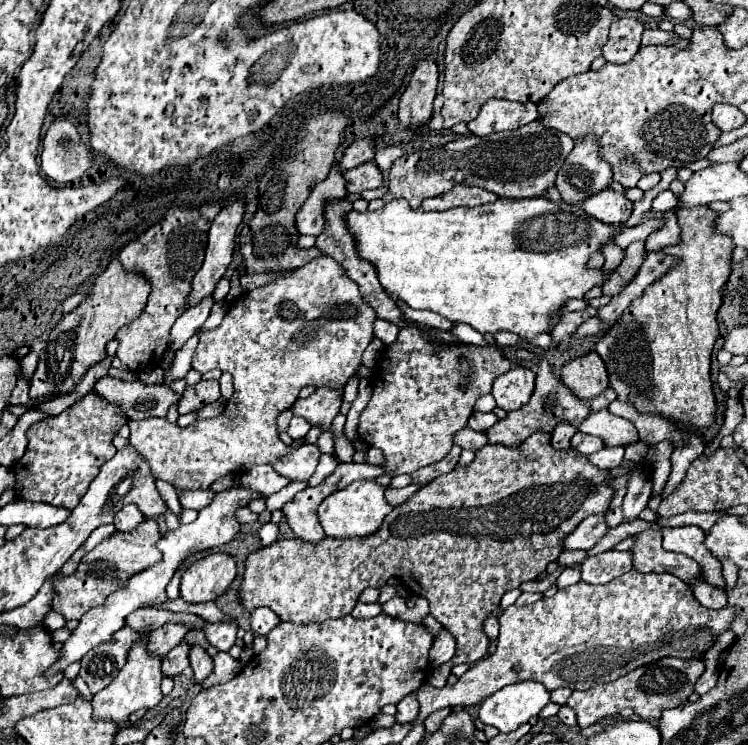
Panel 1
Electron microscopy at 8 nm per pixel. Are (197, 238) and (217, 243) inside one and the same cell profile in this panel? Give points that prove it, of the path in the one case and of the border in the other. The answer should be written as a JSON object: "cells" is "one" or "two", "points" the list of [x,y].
{"cells":"two","points":[[185,308],[188,294],[191,292],[192,280],[200,271],[205,260],[208,232],[212,227],[212,222],[221,212],[221,207]]}

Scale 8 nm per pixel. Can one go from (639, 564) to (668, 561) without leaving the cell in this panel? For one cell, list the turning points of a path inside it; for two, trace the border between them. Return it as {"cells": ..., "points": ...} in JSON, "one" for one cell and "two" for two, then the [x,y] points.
{"cells":"one","points":[[656,562]]}

